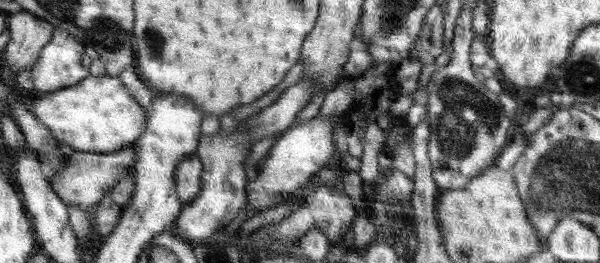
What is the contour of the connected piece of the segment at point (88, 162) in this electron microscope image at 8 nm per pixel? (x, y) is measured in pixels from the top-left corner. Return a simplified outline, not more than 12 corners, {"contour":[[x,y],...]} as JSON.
{"contour":[[137,151],[74,153],[50,189],[92,210],[130,176]]}

